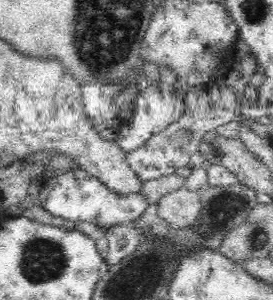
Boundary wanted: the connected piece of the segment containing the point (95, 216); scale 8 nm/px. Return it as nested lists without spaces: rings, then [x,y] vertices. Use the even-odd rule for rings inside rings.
[[[80,168],[72,169],[48,182],[43,181],[38,202],[54,217],[62,217],[70,222],[90,222],[106,230],[123,223],[130,224],[142,216],[146,212],[146,208],[150,206],[150,200],[144,192],[117,194],[104,182]]]

